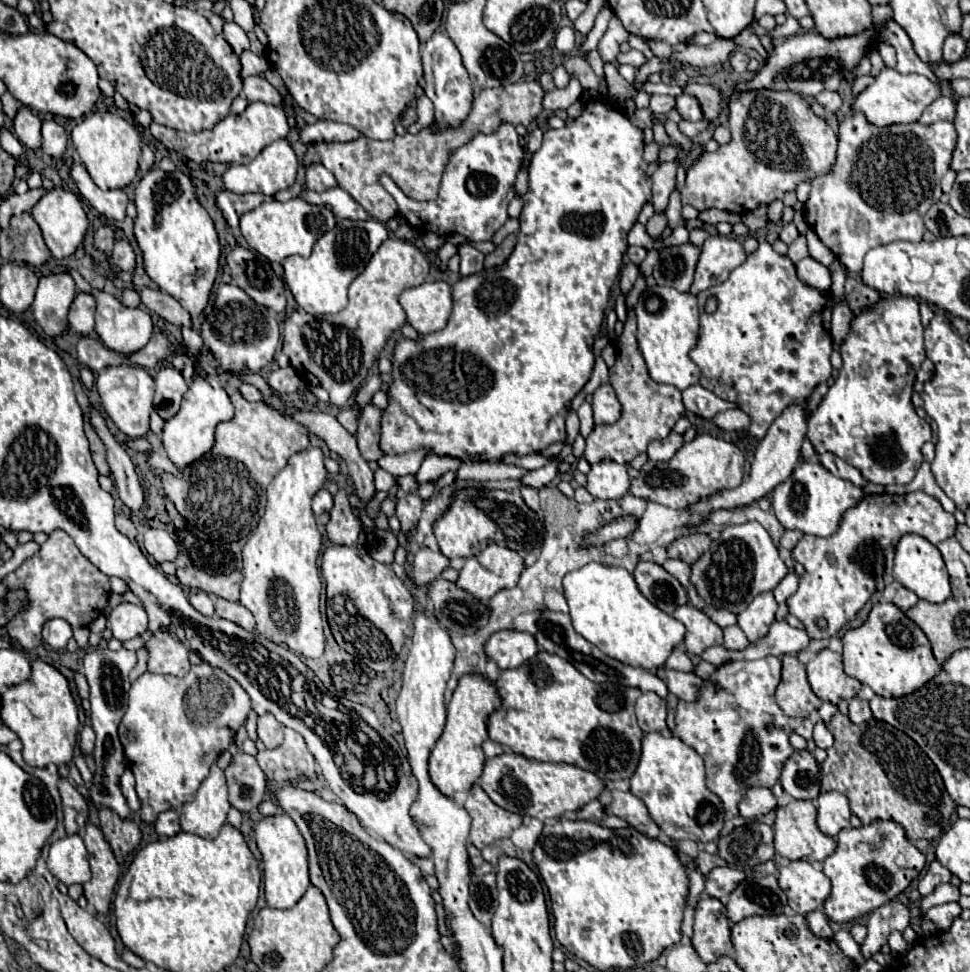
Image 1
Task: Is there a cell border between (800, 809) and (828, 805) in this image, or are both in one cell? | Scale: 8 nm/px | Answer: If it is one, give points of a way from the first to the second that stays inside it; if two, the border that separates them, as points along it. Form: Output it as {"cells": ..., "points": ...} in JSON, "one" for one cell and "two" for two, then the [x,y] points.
{"cells":"two","points":[[815,801],[817,809],[816,821],[819,830],[821,830],[821,832],[823,832],[825,836],[830,836],[831,838],[836,839]]}

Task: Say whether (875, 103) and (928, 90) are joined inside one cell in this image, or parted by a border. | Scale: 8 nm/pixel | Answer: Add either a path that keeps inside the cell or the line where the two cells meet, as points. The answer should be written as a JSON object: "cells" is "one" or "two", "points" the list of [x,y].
{"cells":"one","points":[[897,88]]}

